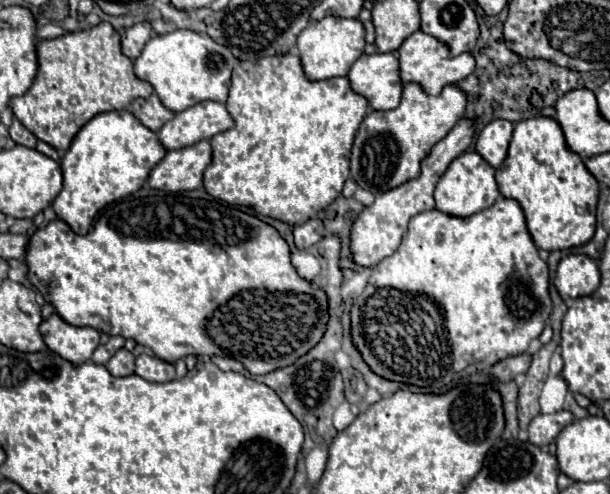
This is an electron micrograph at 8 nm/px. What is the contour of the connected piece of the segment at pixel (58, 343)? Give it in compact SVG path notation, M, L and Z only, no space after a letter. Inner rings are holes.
M52 314L48 320L44 320L40 324L40 332L46 346L74 366L88 362L100 342L98 330L66 324L58 314Z

